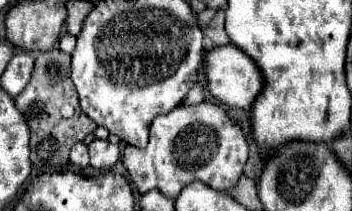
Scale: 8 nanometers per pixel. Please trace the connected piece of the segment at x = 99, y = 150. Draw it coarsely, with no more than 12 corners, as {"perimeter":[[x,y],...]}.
{"perimeter":[[109,140],[89,144],[91,166],[109,170],[119,160],[119,146]]}

